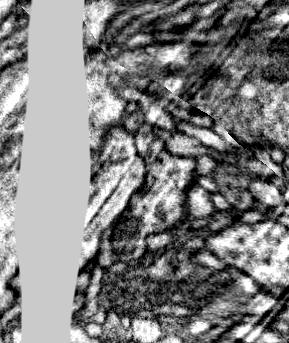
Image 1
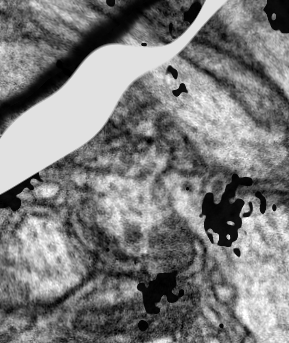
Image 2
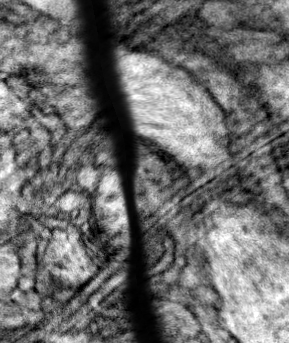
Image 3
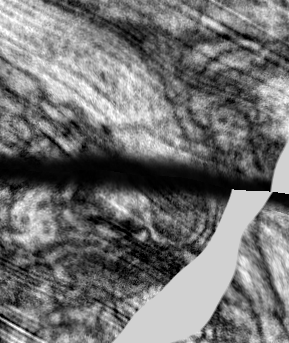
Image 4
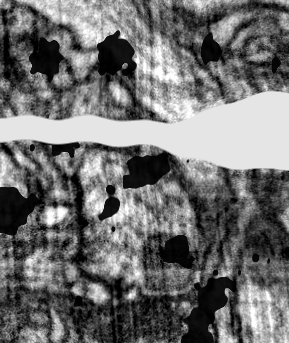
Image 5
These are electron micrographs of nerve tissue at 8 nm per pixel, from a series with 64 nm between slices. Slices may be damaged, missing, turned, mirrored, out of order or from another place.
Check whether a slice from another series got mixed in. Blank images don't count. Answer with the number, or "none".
none

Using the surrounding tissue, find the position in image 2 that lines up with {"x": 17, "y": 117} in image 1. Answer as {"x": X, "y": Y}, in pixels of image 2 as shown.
{"x": 232, "y": 144}

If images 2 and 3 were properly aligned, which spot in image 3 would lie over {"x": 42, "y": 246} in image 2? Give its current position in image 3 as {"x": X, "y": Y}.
{"x": 68, "y": 253}

